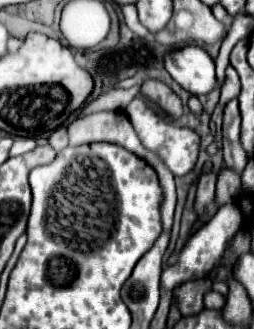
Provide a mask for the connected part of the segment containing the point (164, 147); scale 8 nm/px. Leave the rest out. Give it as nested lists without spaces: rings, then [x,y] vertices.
[[[134,98],[128,104],[126,114],[132,120],[132,124],[134,124],[138,136],[140,136],[140,142],[144,144],[144,148],[148,152],[152,152],[174,176],[184,176],[184,174],[188,174],[194,168],[196,158],[198,158],[198,142],[200,142],[196,132],[192,132],[190,128],[174,126],[172,122],[164,120],[162,116],[158,116],[156,112],[146,108],[146,102],[142,98]]]

